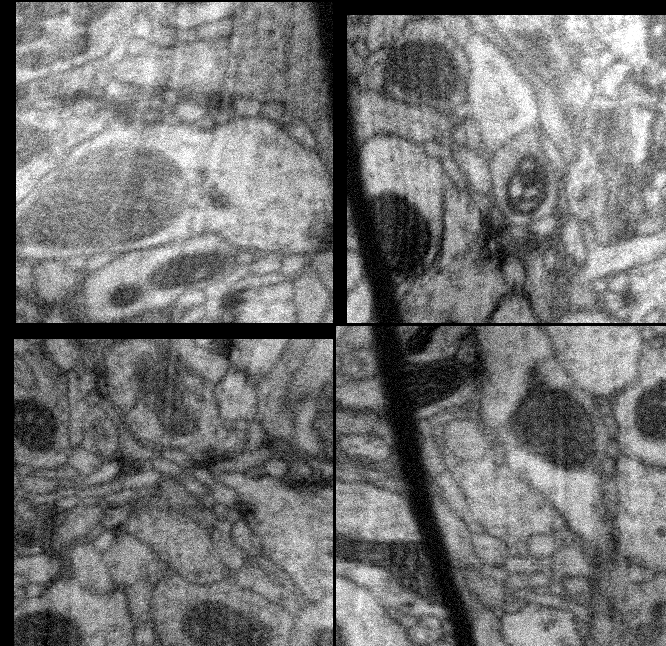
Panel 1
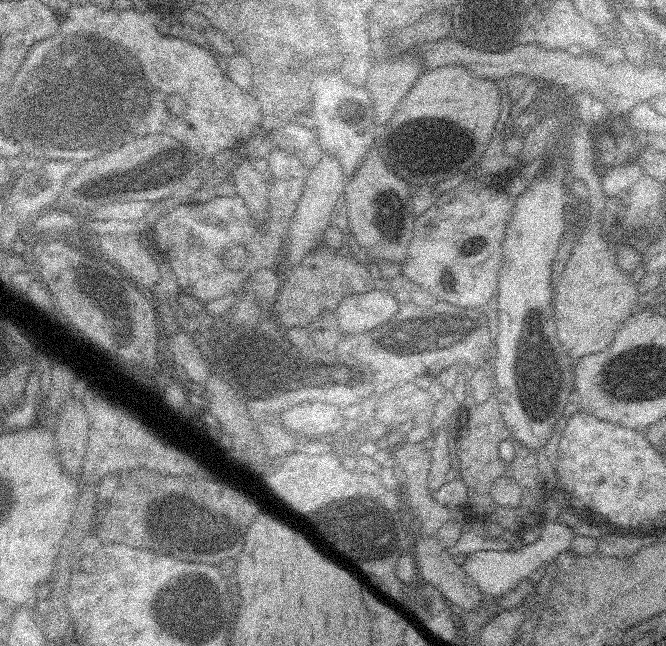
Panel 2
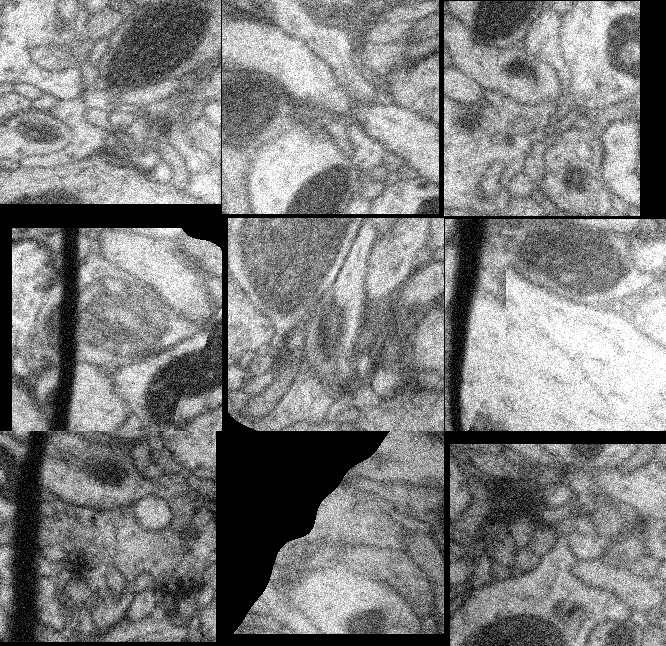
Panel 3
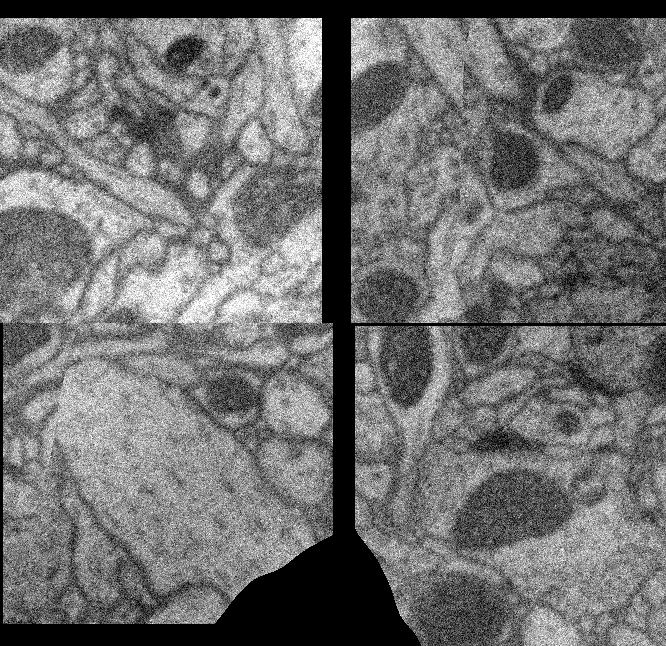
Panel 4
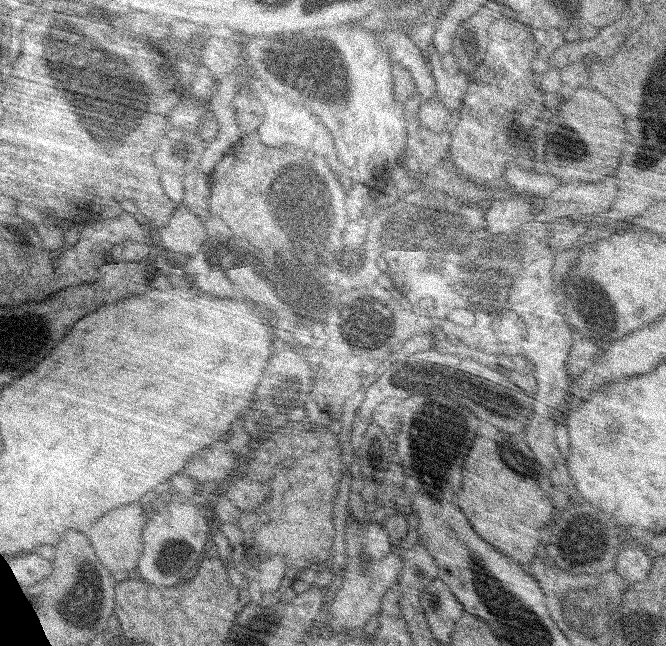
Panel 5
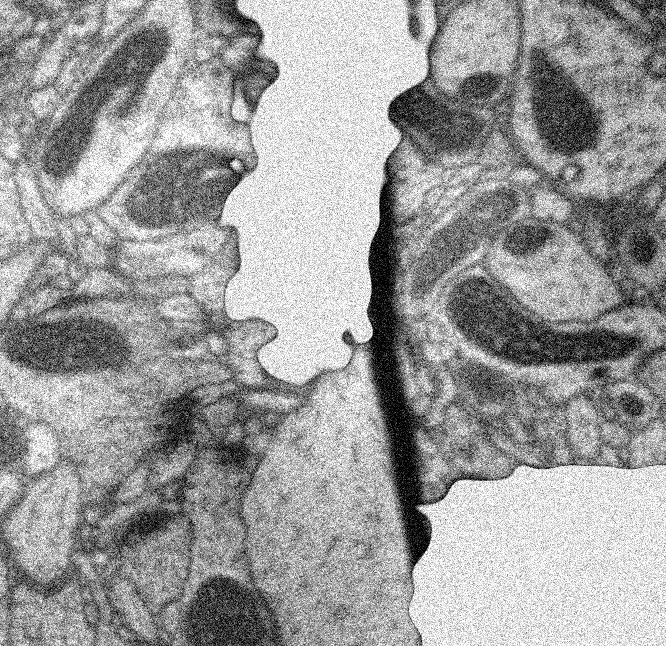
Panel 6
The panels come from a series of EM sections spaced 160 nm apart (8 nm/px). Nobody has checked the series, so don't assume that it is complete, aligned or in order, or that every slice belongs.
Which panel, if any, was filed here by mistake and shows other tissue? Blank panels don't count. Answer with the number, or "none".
none

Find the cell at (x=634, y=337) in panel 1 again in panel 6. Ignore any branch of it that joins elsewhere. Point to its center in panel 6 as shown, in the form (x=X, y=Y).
(x=547, y=267)

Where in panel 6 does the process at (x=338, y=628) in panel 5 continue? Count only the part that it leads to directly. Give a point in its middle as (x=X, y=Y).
(x=584, y=425)

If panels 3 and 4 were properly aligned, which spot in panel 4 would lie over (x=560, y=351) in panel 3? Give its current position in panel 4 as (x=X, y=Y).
(x=176, y=467)

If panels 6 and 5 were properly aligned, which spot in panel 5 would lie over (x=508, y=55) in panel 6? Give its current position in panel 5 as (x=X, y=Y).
(x=646, y=329)

